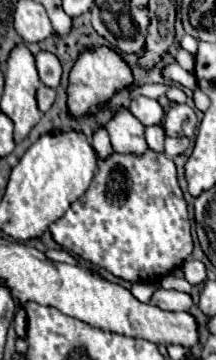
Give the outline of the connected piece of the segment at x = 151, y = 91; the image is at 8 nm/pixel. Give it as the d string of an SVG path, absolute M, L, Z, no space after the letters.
M146 84L142 87L131 87L129 89L130 98L135 96L144 95L153 99L158 99L164 96L169 86L167 84Z

